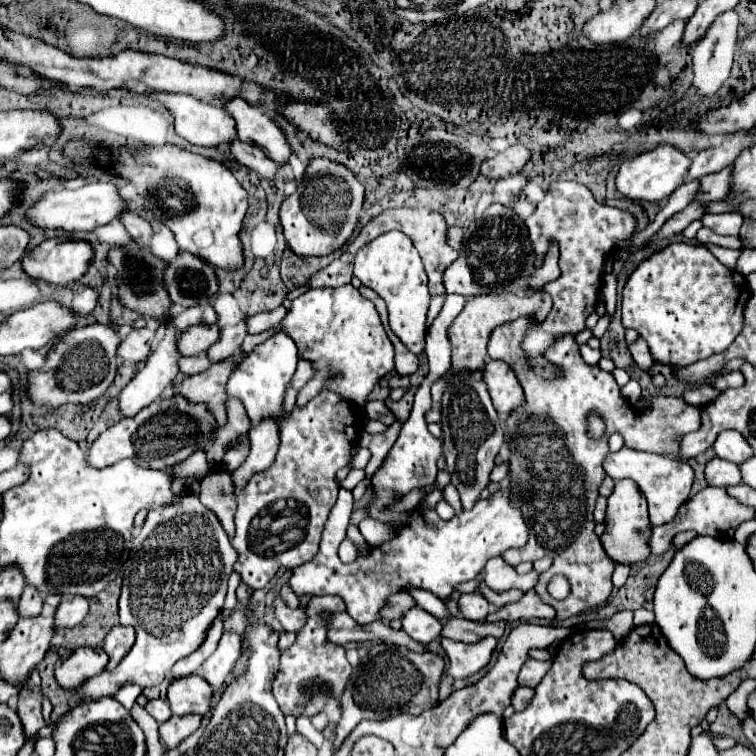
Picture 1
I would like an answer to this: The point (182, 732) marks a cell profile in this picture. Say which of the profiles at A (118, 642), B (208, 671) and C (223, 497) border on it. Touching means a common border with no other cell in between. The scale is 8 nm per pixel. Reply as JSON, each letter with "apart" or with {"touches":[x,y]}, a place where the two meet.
{"A":"apart","B":"apart","C":"apart"}

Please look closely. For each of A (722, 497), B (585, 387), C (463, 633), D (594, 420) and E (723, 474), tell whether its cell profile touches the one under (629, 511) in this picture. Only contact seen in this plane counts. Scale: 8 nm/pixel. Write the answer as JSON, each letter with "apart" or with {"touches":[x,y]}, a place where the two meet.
{"A":{"touches":[649,539]},"B":{"touches":[606,552]},"C":"apart","D":"apart","E":"apart"}

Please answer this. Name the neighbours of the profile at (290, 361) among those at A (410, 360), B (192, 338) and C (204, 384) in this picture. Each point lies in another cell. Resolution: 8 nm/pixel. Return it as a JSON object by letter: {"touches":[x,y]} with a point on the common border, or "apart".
{"A":"apart","B":"apart","C":{"touches":[228,378]}}

